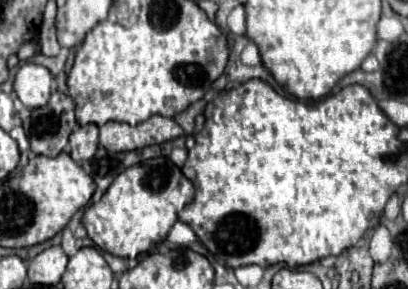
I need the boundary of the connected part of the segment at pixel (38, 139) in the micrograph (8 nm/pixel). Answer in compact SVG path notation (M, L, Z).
M52 93L48 105L34 109L24 121L32 151L56 157L64 151L68 135L78 129L74 119L74 101L64 93Z

